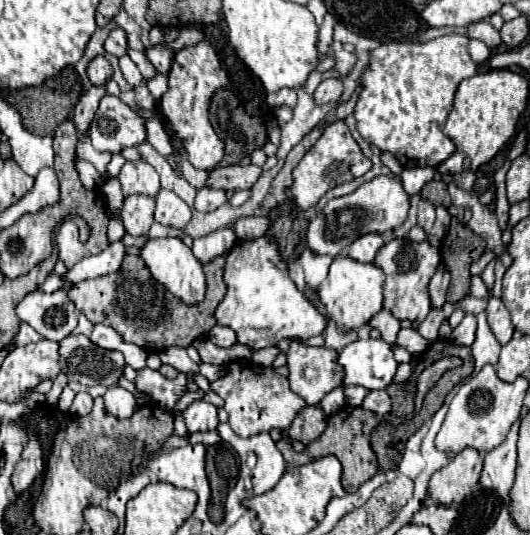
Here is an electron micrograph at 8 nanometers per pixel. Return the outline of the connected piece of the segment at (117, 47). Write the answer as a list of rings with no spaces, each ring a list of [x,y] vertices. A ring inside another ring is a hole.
[[[116,28],[116,30],[112,30],[110,34],[108,34],[108,38],[104,40],[104,50],[108,52],[108,54],[112,54],[112,56],[124,56],[126,54],[126,48],[128,48],[128,44],[126,44],[126,34],[120,30],[120,28]]]

